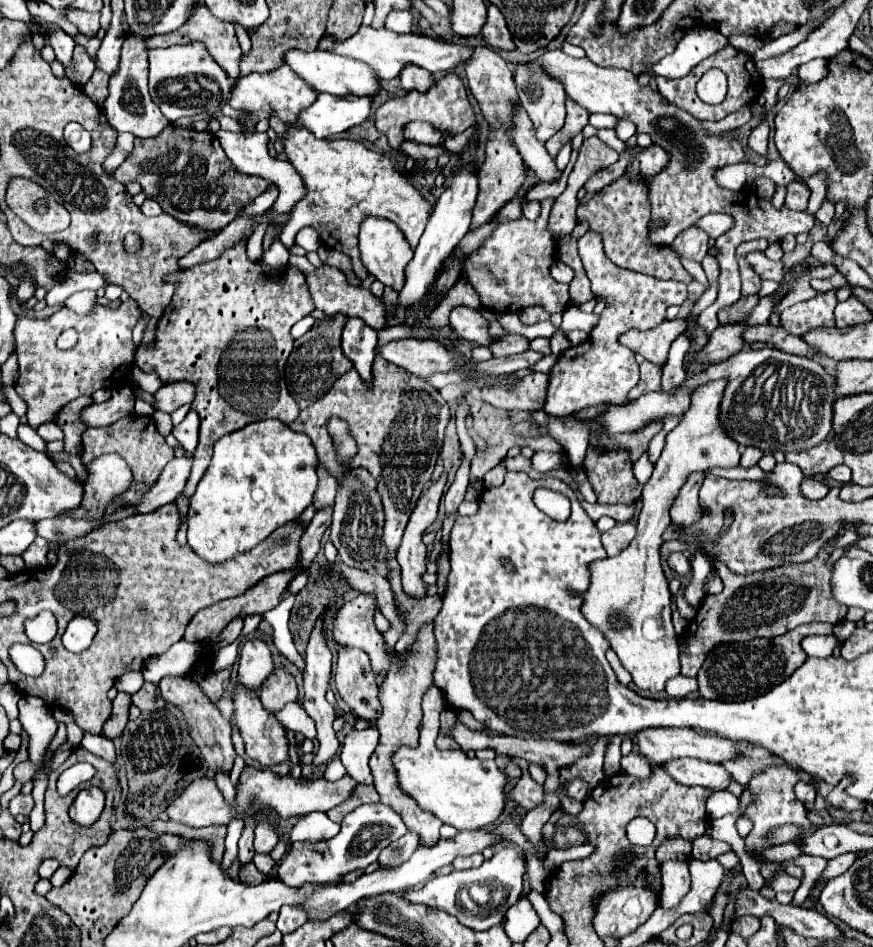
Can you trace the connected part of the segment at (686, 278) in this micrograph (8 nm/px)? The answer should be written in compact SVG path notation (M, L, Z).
M619 177L605 189L601 189L591 201L577 207L577 219L589 221L589 229L599 231L605 243L607 257L629 271L647 273L657 279L675 279L685 285L693 281L693 277L683 269L679 255L669 247L651 247L647 243L647 227L649 225L649 211L651 205L647 201L649 189L645 181L631 181L627 177Z

